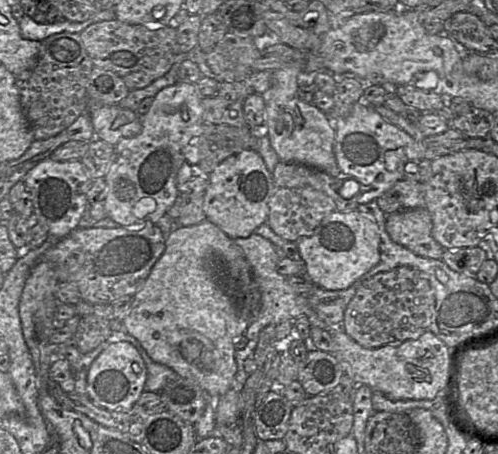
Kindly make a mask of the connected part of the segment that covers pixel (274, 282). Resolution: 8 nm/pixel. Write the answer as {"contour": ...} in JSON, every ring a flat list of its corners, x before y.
{"contour":[[253,233,247,238,234,239,235,243,242,248,248,263,251,266,253,281,260,292,260,302,257,310,257,316,250,322,245,330,244,336,248,339,248,343,244,349,235,350,234,357,237,365,235,380,238,384,245,384,249,374,244,370,244,361,247,358,254,358,254,352,259,341,260,332,269,324,279,325,284,321,296,321,301,316,306,316,311,327,320,327,328,329,328,325,322,321,316,312,309,305,307,297,298,295,294,292,287,277,282,276,277,271,277,265,280,258,276,252,276,246,268,239]]}

